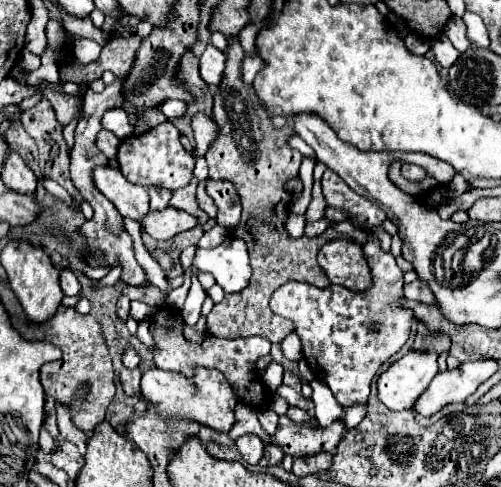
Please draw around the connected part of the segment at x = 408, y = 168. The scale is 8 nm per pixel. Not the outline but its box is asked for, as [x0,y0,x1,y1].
[402,163,426,181]

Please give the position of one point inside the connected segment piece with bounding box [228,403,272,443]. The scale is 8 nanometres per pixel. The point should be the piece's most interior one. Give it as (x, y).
(247, 421)

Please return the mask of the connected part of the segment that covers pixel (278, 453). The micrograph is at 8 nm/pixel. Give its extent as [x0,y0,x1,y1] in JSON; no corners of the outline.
[266,443,284,465]

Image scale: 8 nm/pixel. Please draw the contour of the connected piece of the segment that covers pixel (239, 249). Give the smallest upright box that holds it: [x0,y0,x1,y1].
[194,237,252,293]

